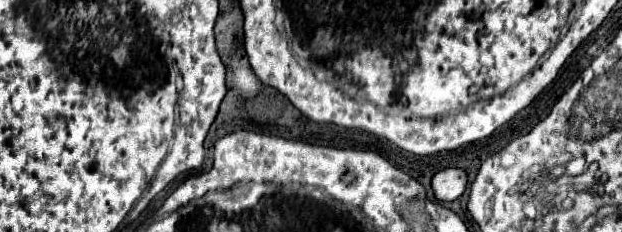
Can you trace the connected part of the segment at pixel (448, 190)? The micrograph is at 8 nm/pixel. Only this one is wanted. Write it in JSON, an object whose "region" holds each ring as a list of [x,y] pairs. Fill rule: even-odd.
{"region":[[[446,168],[432,178],[434,194],[438,200],[444,200],[444,202],[452,202],[460,198],[466,186],[468,186],[468,174],[462,168]]]}

